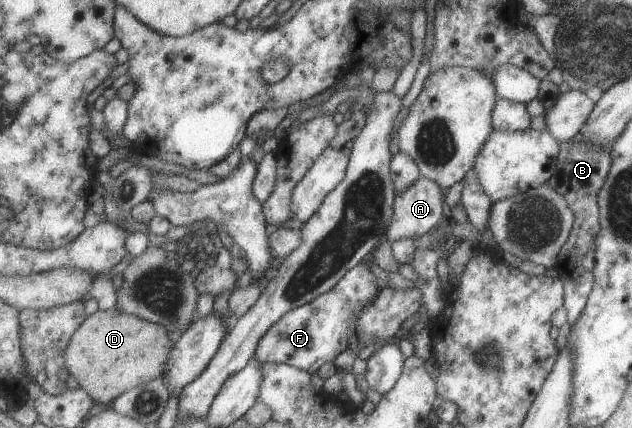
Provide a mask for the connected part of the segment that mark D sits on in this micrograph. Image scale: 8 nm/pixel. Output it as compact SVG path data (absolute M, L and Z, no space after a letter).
M113 306L87 316L71 338L66 362L79 385L106 408L122 393L165 377L173 340L169 332L161 333L159 325Z

